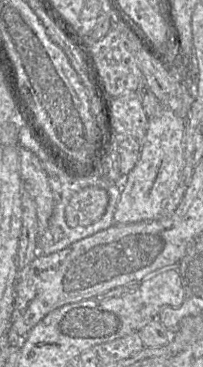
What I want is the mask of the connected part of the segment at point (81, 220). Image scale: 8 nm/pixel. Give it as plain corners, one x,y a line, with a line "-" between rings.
86,188
76,193
66,207
65,218
70,228
86,227
98,221
106,212
108,192
101,188

